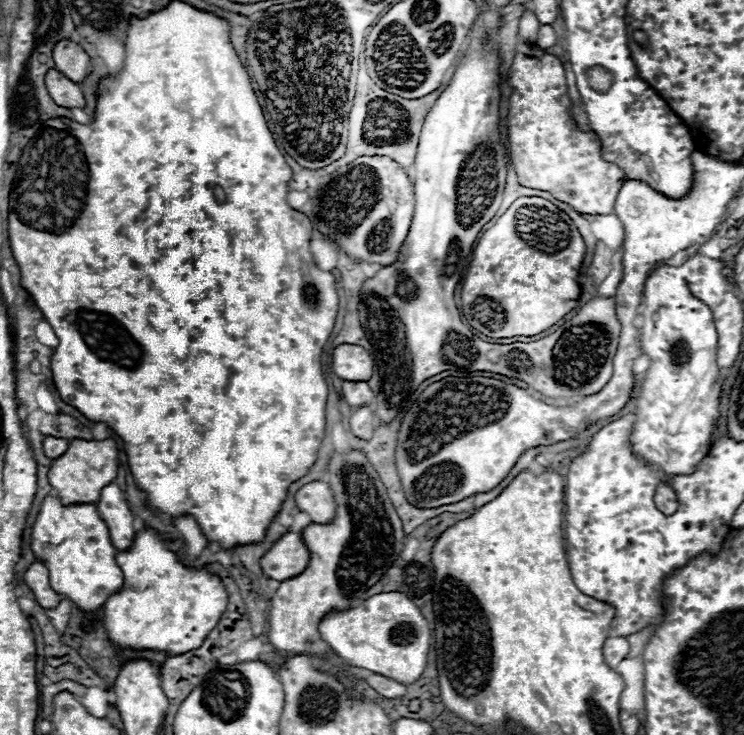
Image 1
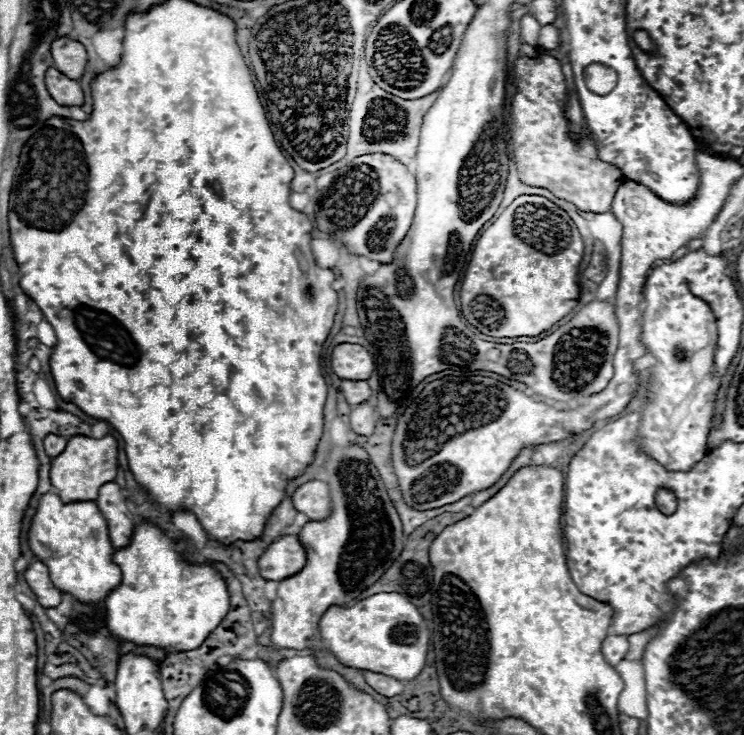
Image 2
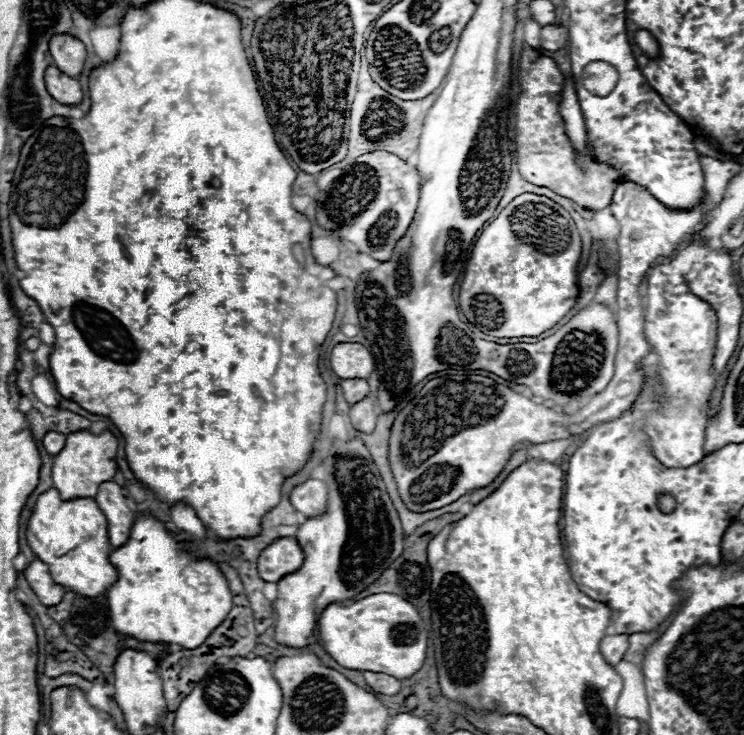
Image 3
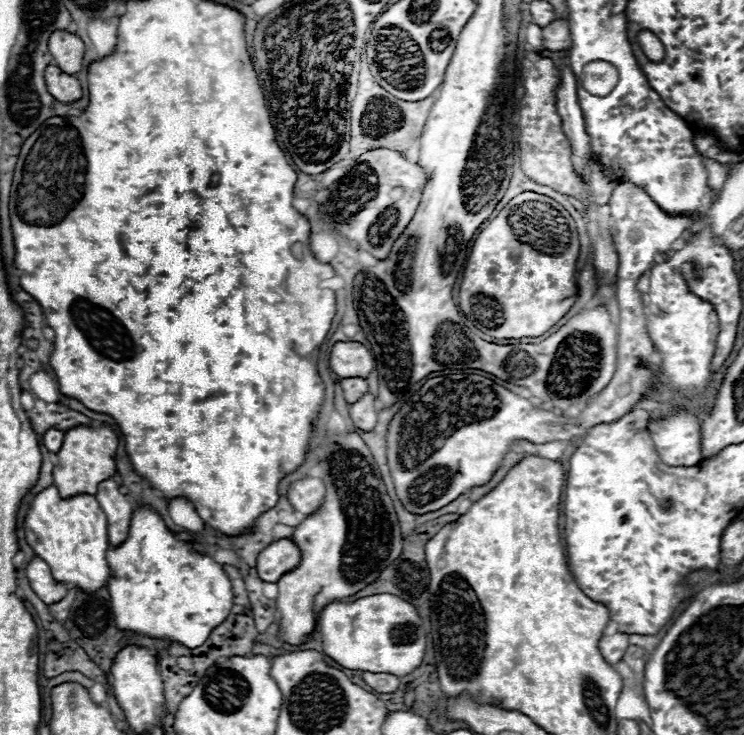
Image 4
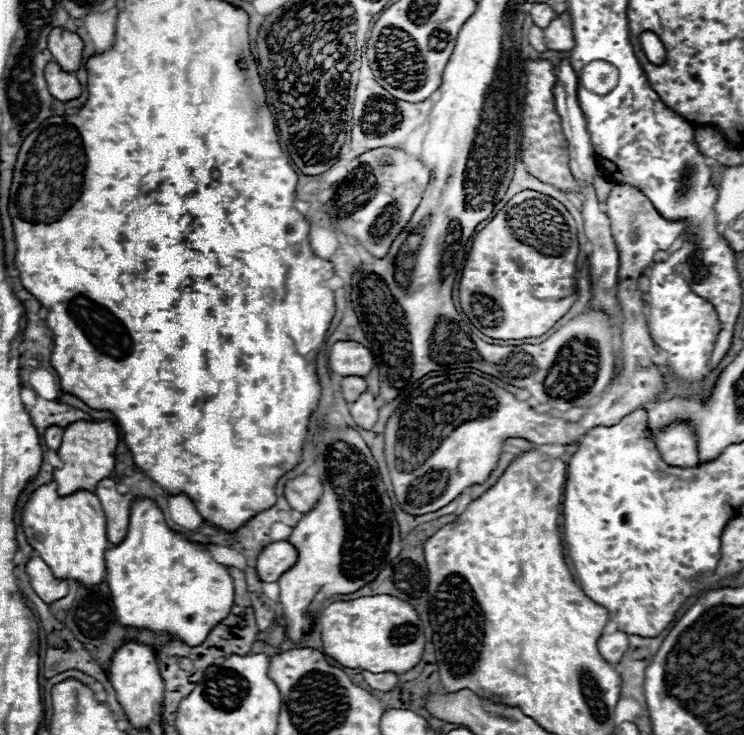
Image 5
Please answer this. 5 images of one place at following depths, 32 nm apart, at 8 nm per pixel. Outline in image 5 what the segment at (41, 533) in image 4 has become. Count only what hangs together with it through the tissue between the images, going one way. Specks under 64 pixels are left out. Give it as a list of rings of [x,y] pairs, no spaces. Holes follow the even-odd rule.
[[[50,482],[32,492],[22,512],[22,528],[28,544],[50,566],[56,578],[74,580],[86,588],[94,588],[106,580],[104,554],[110,542],[106,538],[106,516],[96,494],[82,490],[62,498],[56,492],[56,484]]]

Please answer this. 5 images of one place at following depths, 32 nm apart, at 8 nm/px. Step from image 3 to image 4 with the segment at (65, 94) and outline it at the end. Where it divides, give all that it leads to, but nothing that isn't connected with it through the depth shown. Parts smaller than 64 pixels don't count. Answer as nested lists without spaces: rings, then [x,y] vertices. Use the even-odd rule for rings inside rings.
[[[50,64],[46,68],[46,88],[58,102],[76,102],[82,98],[82,88],[76,76],[62,72],[58,66]]]

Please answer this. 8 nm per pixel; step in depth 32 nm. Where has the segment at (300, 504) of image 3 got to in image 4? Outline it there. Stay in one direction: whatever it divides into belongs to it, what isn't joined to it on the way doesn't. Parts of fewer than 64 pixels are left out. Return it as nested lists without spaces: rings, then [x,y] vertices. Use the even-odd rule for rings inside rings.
[[[308,476],[308,478],[298,480],[290,486],[288,500],[290,500],[294,510],[308,516],[308,514],[314,514],[316,510],[320,510],[322,502],[324,502],[324,494],[326,494],[324,482]]]

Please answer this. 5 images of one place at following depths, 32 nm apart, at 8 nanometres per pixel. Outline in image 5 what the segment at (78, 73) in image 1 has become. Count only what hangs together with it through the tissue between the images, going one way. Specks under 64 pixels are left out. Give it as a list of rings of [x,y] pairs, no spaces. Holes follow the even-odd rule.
[[[54,28],[48,36],[48,50],[54,56],[54,62],[64,70],[64,72],[76,72],[82,66],[82,50],[84,42],[80,40],[78,34]]]

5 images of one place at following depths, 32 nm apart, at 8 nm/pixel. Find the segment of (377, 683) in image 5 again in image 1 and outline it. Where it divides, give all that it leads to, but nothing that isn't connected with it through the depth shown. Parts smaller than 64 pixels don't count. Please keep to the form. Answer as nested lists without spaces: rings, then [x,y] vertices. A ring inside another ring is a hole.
[[[370,674],[366,678],[366,682],[378,692],[382,694],[384,698],[402,698],[406,694],[406,686],[404,684],[398,684],[386,676],[380,676],[380,674]]]

